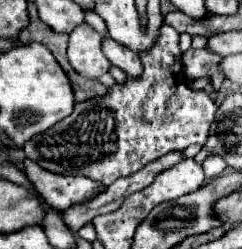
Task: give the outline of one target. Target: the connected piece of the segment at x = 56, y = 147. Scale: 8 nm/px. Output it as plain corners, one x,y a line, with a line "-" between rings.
163,24
155,46
141,54
143,76
115,84
107,96
75,104
73,114
31,138
23,152
47,172
79,174
105,186
121,176
131,176
167,152
189,144
205,146
217,106
205,92
193,92
183,76
179,32

